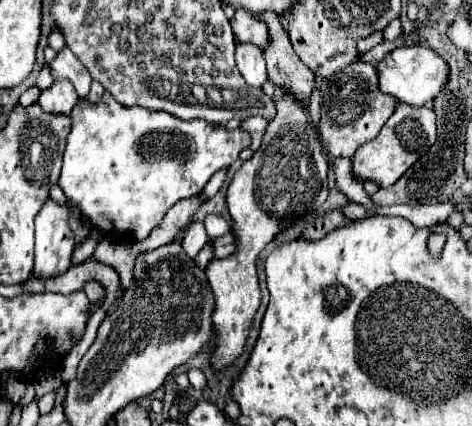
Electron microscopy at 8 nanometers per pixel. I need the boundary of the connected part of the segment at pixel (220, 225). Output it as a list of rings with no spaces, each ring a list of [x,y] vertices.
[[[210,213],[210,215],[204,219],[204,227],[206,227],[210,239],[218,239],[218,237],[226,235],[226,231],[230,231],[228,221],[226,221],[220,213]]]

